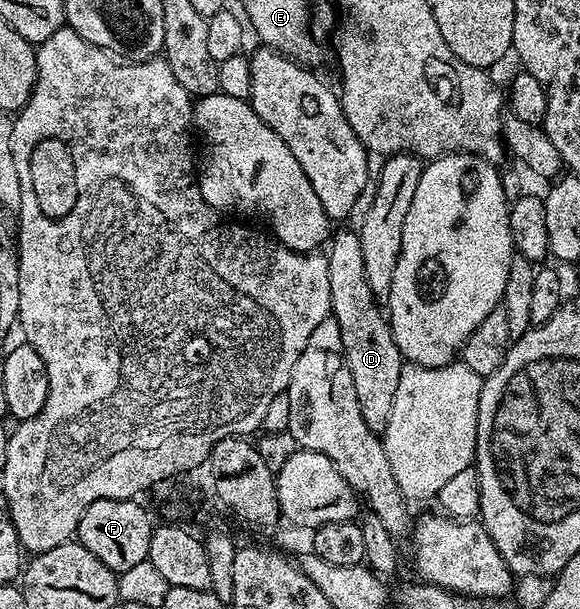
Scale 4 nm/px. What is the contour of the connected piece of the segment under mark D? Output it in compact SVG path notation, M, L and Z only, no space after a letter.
M358 232L339 233L330 238L331 253L329 261L329 283L331 284L331 316L337 319L341 327L341 343L349 363L349 375L353 375L353 388L357 390L357 403L361 403L361 415L365 415L365 423L373 432L383 435L392 418L393 403L396 402L397 385L405 358L394 339L391 323L380 298L373 295L373 287L369 287L369 279L365 275L365 255L361 253L361 239Z

